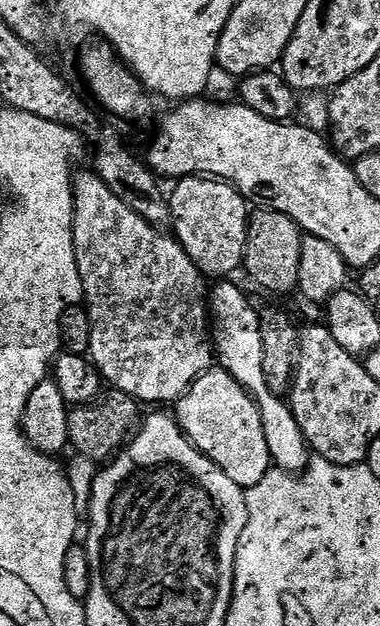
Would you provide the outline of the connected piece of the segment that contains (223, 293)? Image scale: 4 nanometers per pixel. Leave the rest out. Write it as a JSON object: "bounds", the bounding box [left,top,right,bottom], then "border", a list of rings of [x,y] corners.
{"bounds":[209,280,310,473],"border":[[[232,280],[217,281],[209,291],[209,323],[213,337],[214,356],[219,367],[226,370],[255,400],[262,418],[267,448],[273,465],[288,473],[300,473],[310,461],[310,450],[294,420],[291,405],[266,388],[262,373],[262,334],[259,311]]]}

